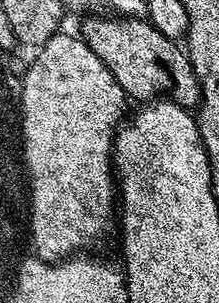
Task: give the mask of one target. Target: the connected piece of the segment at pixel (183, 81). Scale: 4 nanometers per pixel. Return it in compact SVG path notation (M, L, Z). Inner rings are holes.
M90 16L80 29L80 37L104 60L104 68L112 72L116 84L131 99L169 96L175 104L187 108L197 107L202 101L202 86L190 63L190 55L175 39L156 32L150 21L141 17Z

